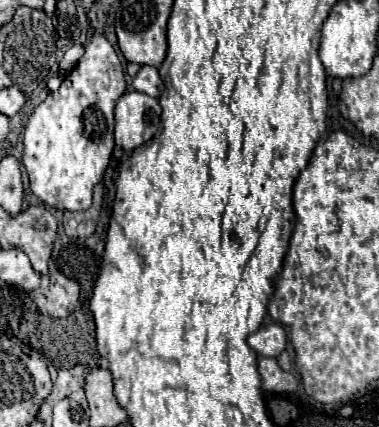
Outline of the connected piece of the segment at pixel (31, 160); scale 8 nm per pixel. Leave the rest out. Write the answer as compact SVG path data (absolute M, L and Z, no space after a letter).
M94 35L86 47L84 55L72 69L72 73L62 81L56 93L50 93L32 113L24 131L24 167L28 173L30 189L44 205L56 207L60 211L86 211L92 205L92 189L102 181L104 169L108 167L114 149L114 107L118 97L126 91L124 67L104 35Z

